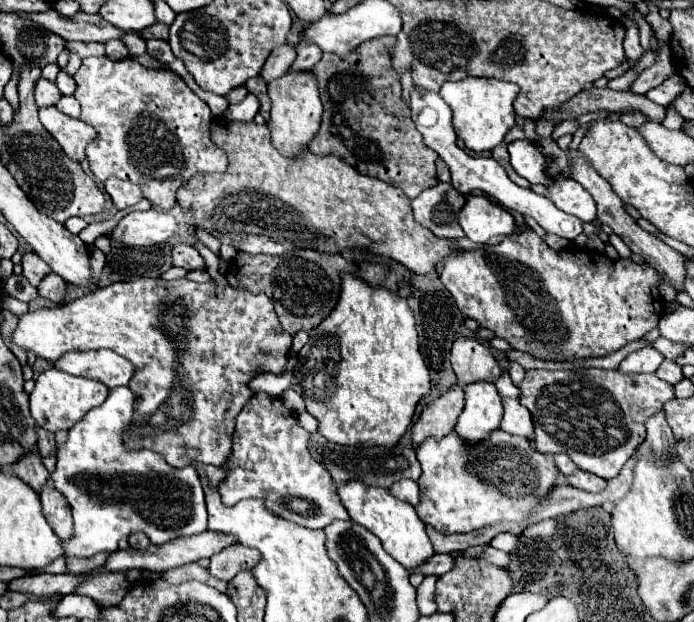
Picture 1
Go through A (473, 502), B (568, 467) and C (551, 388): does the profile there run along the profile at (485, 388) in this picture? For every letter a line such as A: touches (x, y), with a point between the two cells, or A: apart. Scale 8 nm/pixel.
A: touches (475, 442)
B: apart
C: apart

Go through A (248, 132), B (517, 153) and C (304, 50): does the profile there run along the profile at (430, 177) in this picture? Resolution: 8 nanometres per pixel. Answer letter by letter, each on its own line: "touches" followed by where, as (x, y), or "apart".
A: touches (361, 173)
B: apart
C: touches (317, 62)

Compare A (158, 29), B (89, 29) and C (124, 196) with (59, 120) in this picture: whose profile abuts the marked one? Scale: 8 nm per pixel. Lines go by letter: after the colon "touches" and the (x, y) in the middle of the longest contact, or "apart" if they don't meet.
A: apart
B: apart
C: apart

